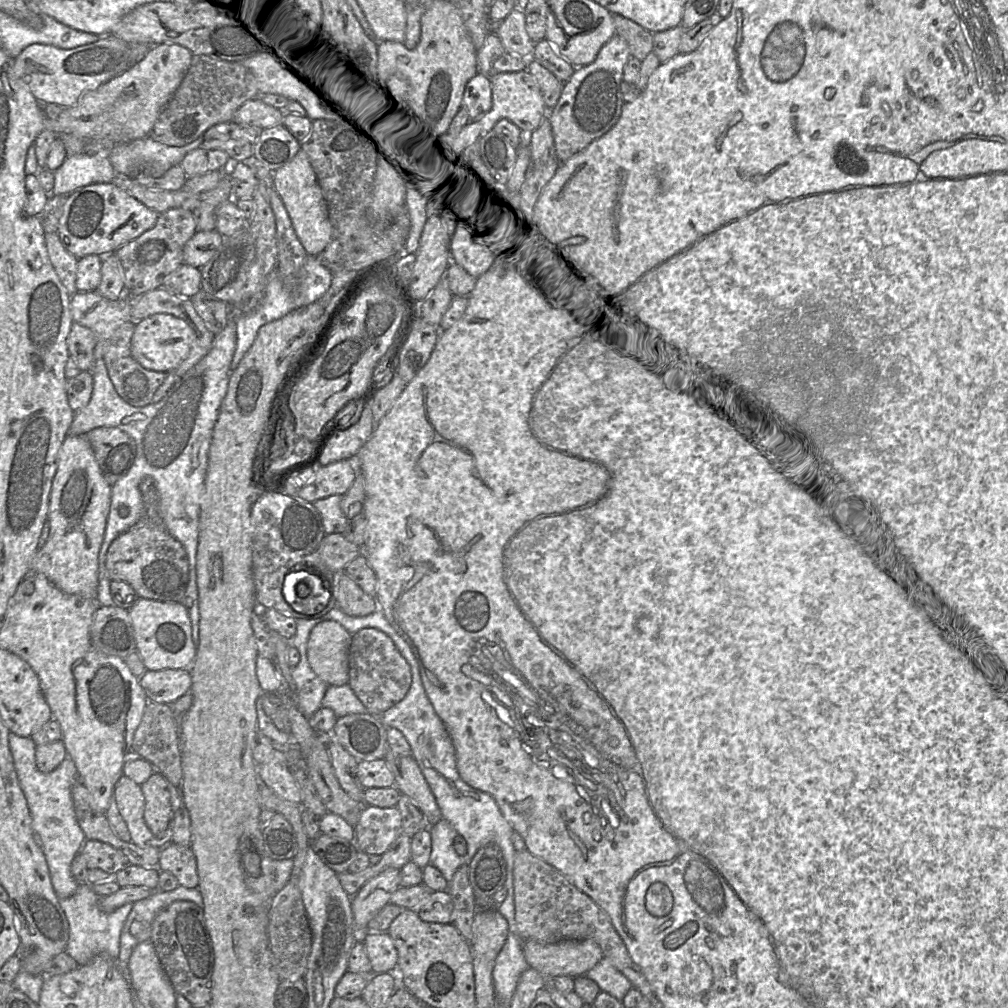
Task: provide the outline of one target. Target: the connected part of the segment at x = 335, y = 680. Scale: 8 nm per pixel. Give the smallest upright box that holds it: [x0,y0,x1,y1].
[307,621,351,686]

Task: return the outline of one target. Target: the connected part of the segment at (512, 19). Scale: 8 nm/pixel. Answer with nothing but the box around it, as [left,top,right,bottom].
[495,7,535,59]

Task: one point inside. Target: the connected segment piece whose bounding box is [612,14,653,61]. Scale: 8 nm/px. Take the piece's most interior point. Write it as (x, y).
(640, 41)

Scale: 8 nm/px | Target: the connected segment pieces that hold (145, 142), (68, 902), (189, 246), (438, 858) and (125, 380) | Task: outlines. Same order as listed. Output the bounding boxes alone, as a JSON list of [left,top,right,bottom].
[[108,135,203,177],[59,884,134,966],[183,230,223,268],[429,818,464,882],[103,321,167,407]]

